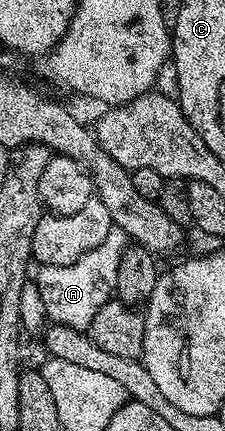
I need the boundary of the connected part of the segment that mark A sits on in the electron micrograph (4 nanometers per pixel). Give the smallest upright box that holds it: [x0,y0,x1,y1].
[35,228,127,330]

